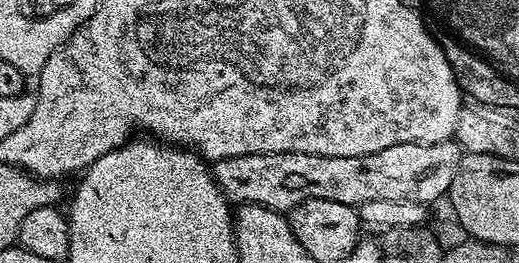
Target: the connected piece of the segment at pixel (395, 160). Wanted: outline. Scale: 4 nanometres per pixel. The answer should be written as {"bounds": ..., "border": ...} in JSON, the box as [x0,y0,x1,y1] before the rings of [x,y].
{"bounds":[244,139,463,214],"border":[[[453,139],[439,144],[397,144],[388,146],[388,150],[376,150],[376,154],[364,154],[356,158],[332,158],[331,156],[300,154],[299,152],[248,154],[244,157],[244,164],[246,164],[246,197],[244,200],[245,203],[259,204],[283,214],[288,214],[300,202],[312,198],[344,202],[351,206],[373,202],[377,199],[402,199],[430,206],[433,200],[438,200],[441,196],[443,199],[449,193],[463,155],[462,148]]]}

